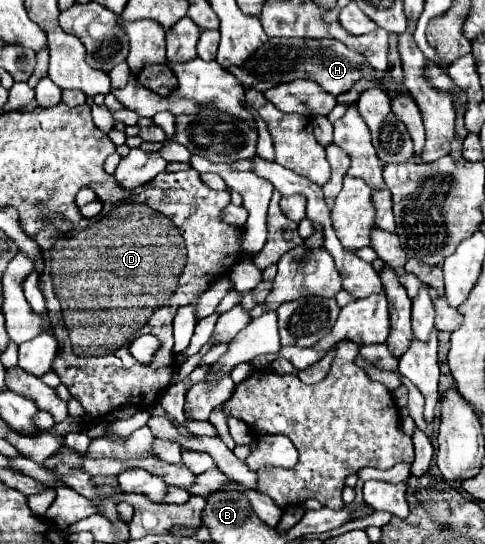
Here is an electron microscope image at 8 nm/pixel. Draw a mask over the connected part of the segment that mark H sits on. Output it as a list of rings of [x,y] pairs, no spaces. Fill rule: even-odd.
[[[269,39],[261,49],[257,49],[257,53],[247,59],[245,67],[231,67],[229,73],[233,73],[245,89],[255,87],[257,91],[267,91],[279,83],[287,83],[293,79],[311,79],[315,83],[319,83],[327,93],[331,95],[341,95],[345,91],[349,91],[359,79],[363,79],[365,75],[361,73],[361,65],[367,65],[365,55],[351,51],[349,47],[345,47],[341,41],[333,41],[333,39]]]

